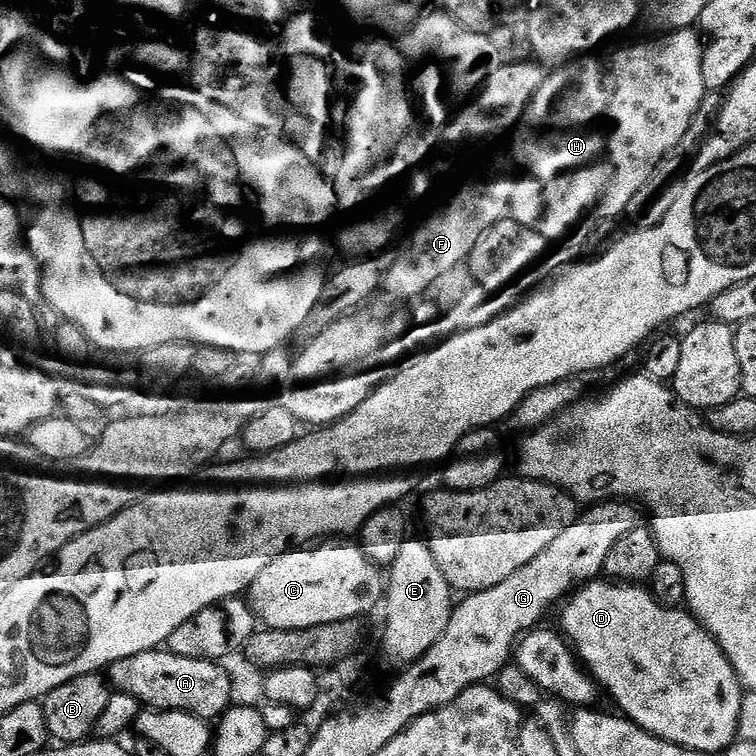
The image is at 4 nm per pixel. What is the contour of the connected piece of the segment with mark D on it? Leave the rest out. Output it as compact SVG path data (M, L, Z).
M612 578L589 580L587 584L577 588L571 596L567 597L563 608L564 613L560 616L561 626L559 625L563 635L574 645L575 651L578 653L579 659L586 665L587 671L589 673L592 671L600 679L601 686L616 699L616 704L620 707L617 709L628 719L634 721L639 728L645 728L647 732L652 732L655 736L670 741L671 744L681 744L684 748L692 748L698 754L720 751L723 753L737 743L742 723L740 715L746 695L745 689L742 687L740 677L736 675L736 668L728 661L727 651L720 647L719 639L705 625L701 624L691 611L657 600L647 587L637 586L632 582L617 582Z

